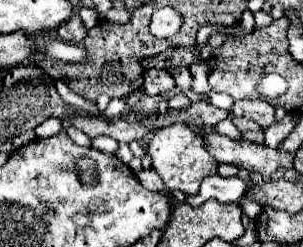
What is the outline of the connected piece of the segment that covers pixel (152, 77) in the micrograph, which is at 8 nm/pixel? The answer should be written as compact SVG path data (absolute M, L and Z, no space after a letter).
M165 68L145 70L145 84L143 84L145 94L157 96L157 94L163 94L163 92L171 90L173 86L175 86L175 78L171 76L169 70L165 70Z

